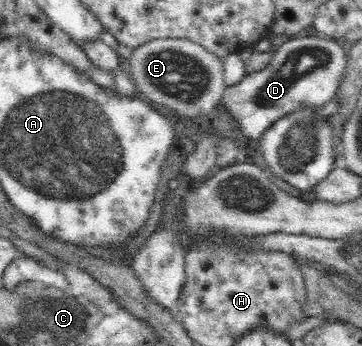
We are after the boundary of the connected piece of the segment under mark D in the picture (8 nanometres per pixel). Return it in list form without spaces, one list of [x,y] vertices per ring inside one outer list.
[[[320,35],[289,39],[274,53],[267,68],[256,73],[245,73],[239,82],[226,84],[217,108],[225,109],[249,141],[259,141],[272,122],[281,114],[297,108],[301,100],[321,107],[329,102],[341,82],[345,60],[346,54],[334,39]]]

